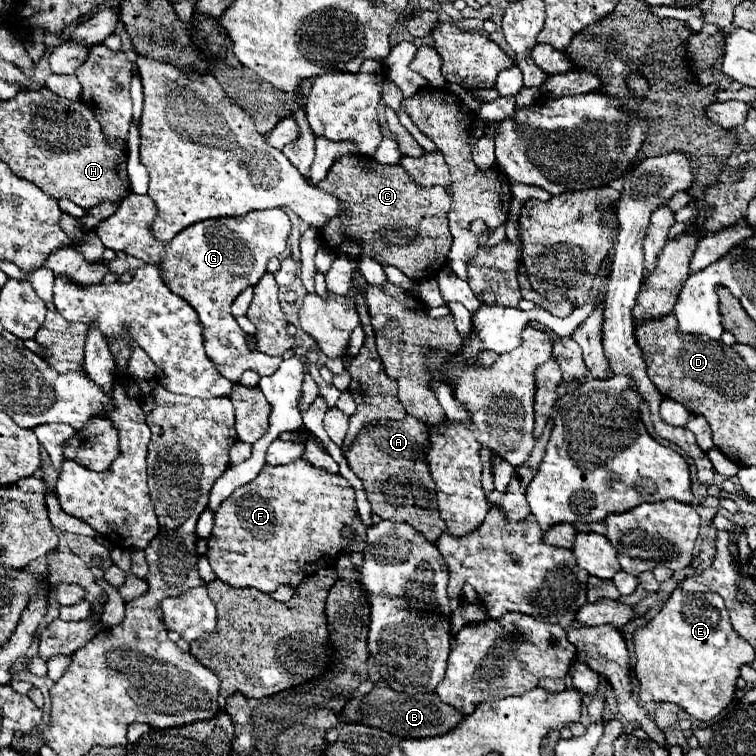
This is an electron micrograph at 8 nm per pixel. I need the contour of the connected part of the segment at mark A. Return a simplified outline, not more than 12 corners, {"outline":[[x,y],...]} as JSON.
{"outline":[[378,420],[346,452],[374,514],[444,532],[426,424]]}

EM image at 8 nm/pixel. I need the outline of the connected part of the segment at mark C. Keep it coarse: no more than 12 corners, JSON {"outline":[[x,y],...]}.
{"outline":[[334,162],[318,188],[342,214],[320,228],[362,258],[434,278],[452,246],[446,188],[420,188],[400,164]]}

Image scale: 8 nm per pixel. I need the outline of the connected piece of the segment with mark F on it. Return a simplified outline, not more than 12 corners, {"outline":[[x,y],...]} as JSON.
{"outline":[[264,466],[214,514],[222,582],[272,594],[362,552],[354,488]]}

